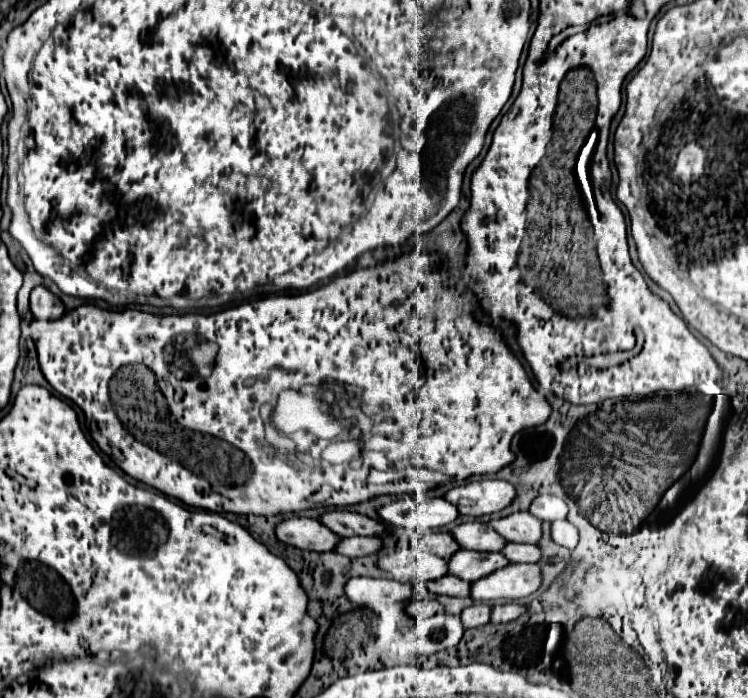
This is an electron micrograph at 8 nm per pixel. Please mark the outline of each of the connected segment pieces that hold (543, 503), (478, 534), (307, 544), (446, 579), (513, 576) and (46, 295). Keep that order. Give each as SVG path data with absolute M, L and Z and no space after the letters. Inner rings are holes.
M539 495L533 499L529 513L541 521L555 521L567 517L567 503L555 495Z
M463 523L457 525L451 535L463 549L473 551L501 551L505 541L487 523Z
M291 517L279 521L275 525L275 535L287 545L319 553L331 551L331 545L335 545L335 533L309 517Z
M443 575L443 577L439 577L437 581L429 583L429 591L433 589L433 593L437 593L437 595L449 595L449 597L469 597L467 585L469 585L469 583L459 581L459 577Z
M509 563L477 581L471 587L471 599L497 601L521 599L537 591L541 585L541 569L531 563Z
M35 287L31 291L31 313L35 319L45 319L53 321L65 315L65 307L59 297L55 297L49 289L45 287Z

